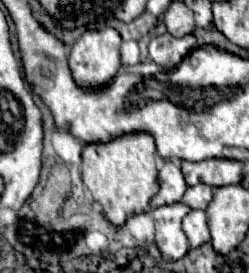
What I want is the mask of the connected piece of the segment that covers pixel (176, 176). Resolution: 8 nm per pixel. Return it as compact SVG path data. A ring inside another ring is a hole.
M164 161L164 165L158 173L158 181L160 181L160 191L152 199L150 207L162 207L162 205L172 205L172 203L182 201L188 185L182 177L180 167L176 167L172 161Z

